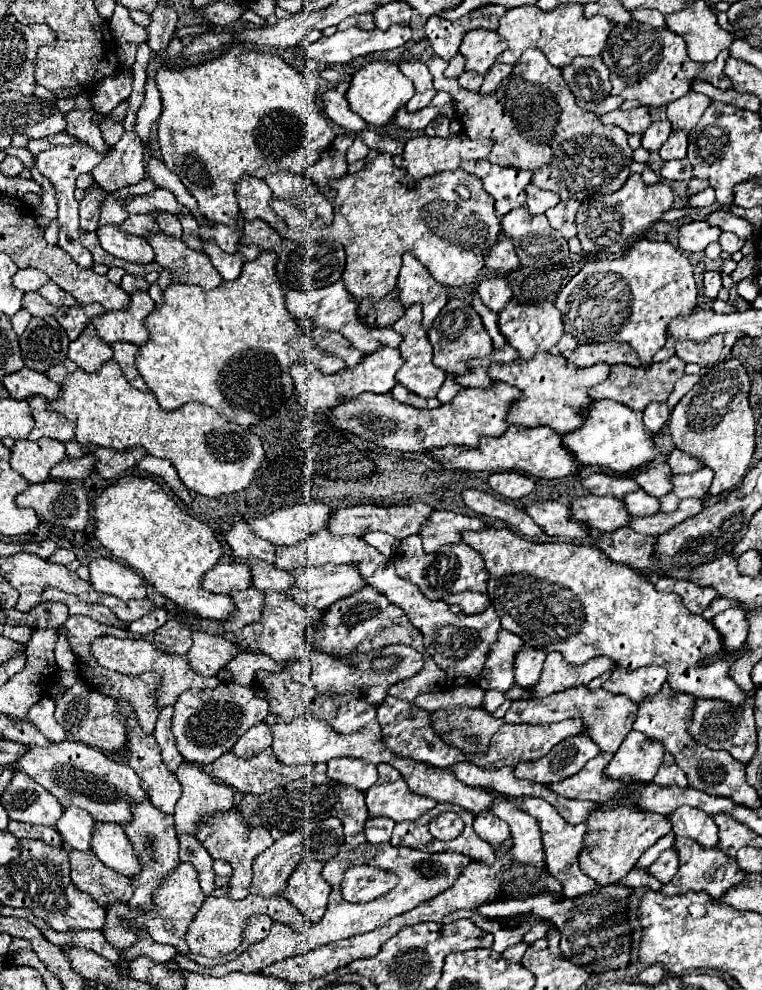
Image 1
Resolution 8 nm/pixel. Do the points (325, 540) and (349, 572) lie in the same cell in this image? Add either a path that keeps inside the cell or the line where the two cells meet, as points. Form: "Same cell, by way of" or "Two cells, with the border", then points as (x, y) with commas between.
Two cells, with the border (291, 572), (293, 569), (301, 567), (322, 567), (328, 564), (356, 563), (360, 566), (361, 575), (364, 576), (367, 585)

